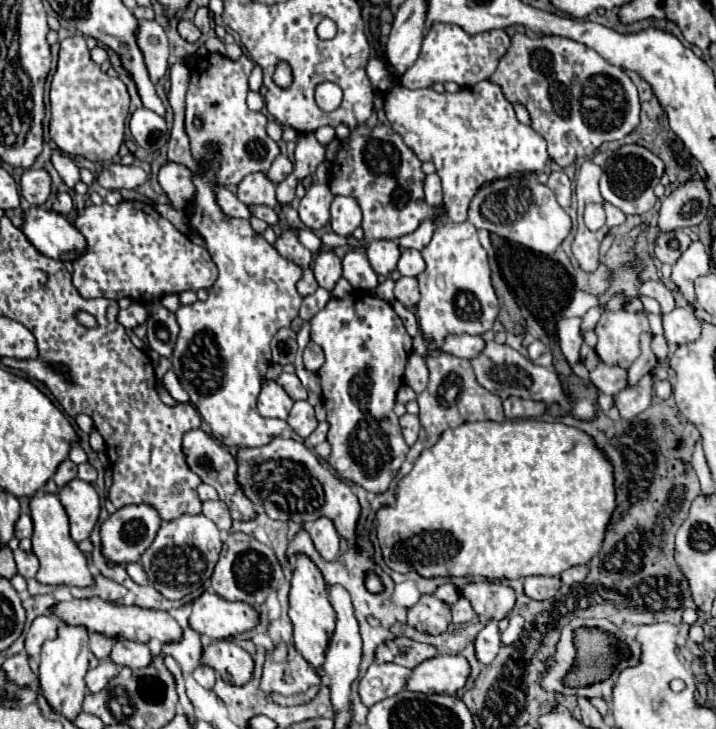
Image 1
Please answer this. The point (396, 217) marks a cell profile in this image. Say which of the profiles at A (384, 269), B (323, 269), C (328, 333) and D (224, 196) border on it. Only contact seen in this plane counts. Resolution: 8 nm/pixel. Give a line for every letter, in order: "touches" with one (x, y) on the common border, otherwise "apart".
A: touches (383, 239)
B: apart
C: apart
D: apart

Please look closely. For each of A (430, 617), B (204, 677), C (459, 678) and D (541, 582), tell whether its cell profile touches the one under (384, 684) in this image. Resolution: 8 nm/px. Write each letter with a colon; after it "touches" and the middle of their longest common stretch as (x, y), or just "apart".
A: apart
B: apart
C: touches (409, 678)
D: apart

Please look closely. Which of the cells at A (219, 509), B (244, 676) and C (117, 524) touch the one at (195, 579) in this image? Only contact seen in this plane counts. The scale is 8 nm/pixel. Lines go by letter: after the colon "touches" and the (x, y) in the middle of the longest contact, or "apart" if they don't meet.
A: touches (212, 521)
B: apart
C: touches (151, 542)

